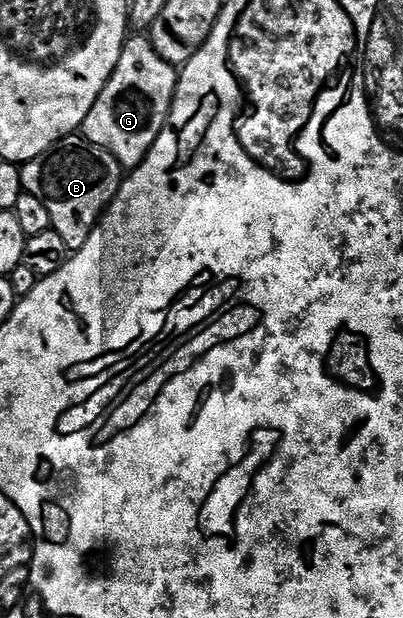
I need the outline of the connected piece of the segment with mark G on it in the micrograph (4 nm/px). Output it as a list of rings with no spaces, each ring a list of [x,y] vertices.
[[[129,37],[106,88],[102,88],[94,108],[86,116],[83,137],[106,148],[120,161],[121,167],[140,166],[168,122],[176,95],[177,77],[177,67],[158,56],[151,37]]]

